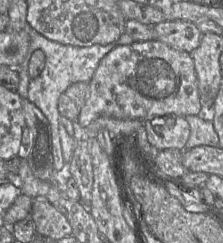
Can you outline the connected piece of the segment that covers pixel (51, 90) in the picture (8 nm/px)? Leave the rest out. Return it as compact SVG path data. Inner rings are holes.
M30 27L30 45L23 63L17 68L19 72L19 86L16 91L21 98L26 98L35 104L48 119L52 131L53 143L53 166L56 171L60 171L65 167L65 161L62 153L62 145L59 133L59 122L61 122L70 136L74 136L76 128L78 128L78 120L71 121L70 119L61 116L58 111L58 100L61 94L72 84L76 82L89 83L92 79L96 68L101 59L114 48L122 45L129 45L134 42L133 38L124 33L121 37L110 44L100 45L95 44L88 47L77 47L72 45L64 45L55 41L51 41ZM37 49L41 49L45 53L45 66L40 75L34 79L29 77L29 62L31 55Z

